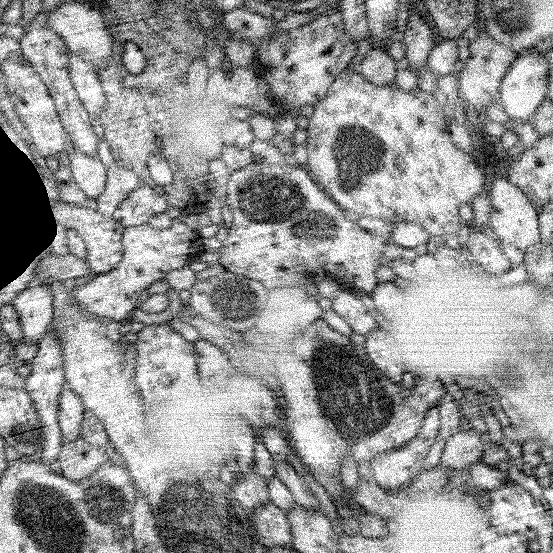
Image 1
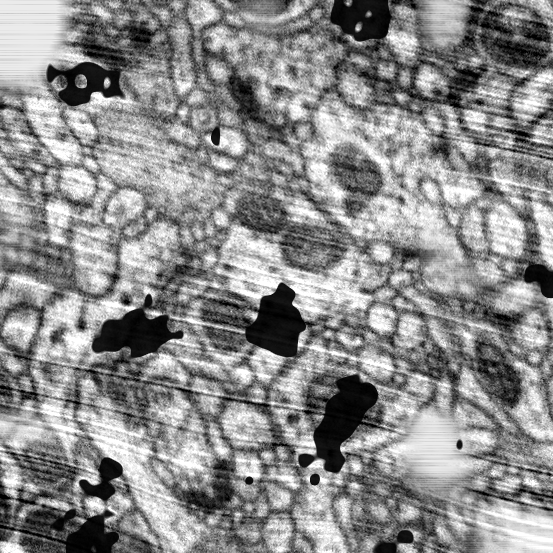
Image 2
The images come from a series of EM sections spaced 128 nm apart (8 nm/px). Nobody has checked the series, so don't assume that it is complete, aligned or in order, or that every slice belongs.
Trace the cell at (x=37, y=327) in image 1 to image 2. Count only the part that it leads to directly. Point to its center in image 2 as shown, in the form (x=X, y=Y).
(x=22, y=327)

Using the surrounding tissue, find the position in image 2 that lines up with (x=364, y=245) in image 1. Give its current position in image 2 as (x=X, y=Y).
(x=362, y=265)

